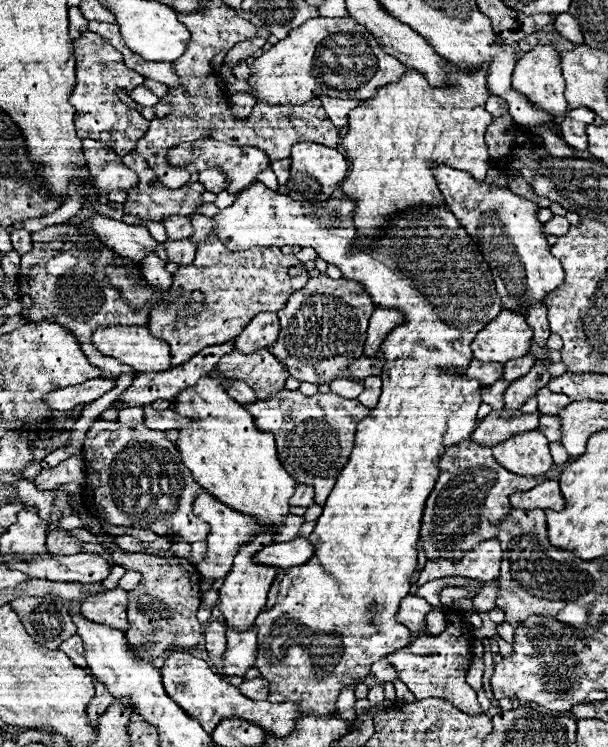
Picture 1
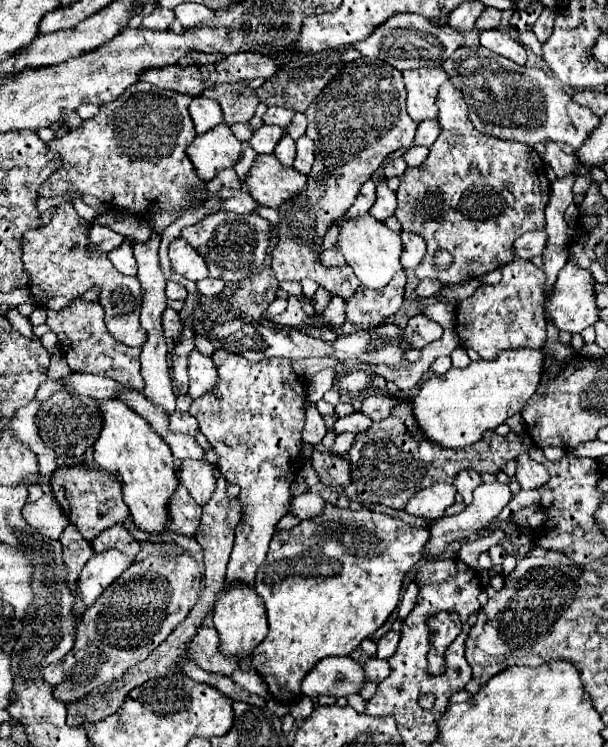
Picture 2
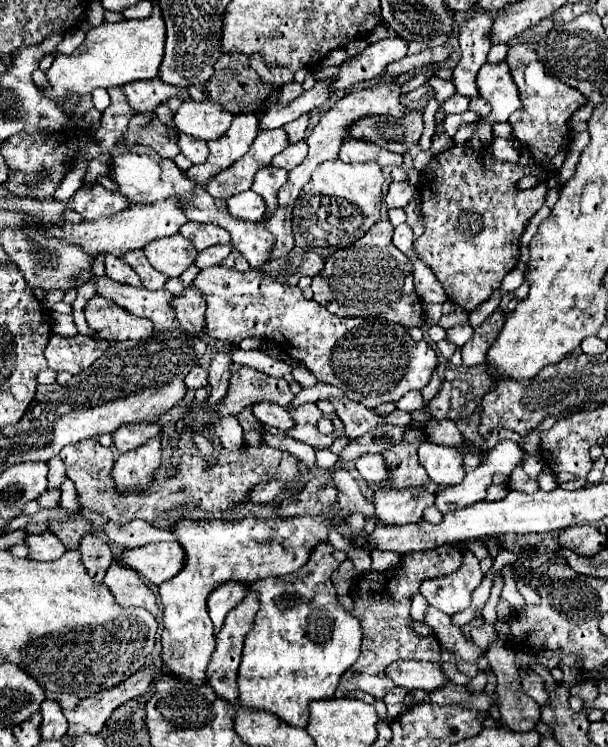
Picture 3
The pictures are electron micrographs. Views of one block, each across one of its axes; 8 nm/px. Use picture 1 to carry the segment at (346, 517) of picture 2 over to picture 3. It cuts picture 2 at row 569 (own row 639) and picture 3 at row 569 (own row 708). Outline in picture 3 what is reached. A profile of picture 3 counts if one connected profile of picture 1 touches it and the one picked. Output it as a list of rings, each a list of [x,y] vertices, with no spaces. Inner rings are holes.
[[[318,544],[310,560],[288,576],[268,576],[252,582],[260,600],[254,628],[246,634],[238,668],[238,704],[264,710],[296,728],[308,726],[308,702],[332,698],[342,674],[358,660],[362,628],[336,598],[330,574],[346,554],[330,544]]]

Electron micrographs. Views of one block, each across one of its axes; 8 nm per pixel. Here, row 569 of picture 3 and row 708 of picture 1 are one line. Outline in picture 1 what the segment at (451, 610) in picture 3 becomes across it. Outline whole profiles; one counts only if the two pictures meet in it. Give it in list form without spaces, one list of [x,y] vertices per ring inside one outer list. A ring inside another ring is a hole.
[[[458,610],[446,612],[448,626],[442,634],[416,638],[416,640],[412,640],[410,646],[388,654],[386,660],[398,672],[398,678],[416,696],[416,700],[422,700],[428,696],[444,698],[444,700],[450,700],[462,712],[478,716],[480,704],[476,700],[476,692],[466,684],[466,674],[468,674],[468,668],[472,662],[472,654],[470,654],[472,628],[470,628],[470,624],[466,624],[466,618],[464,620],[460,620],[460,618],[462,616]]]

